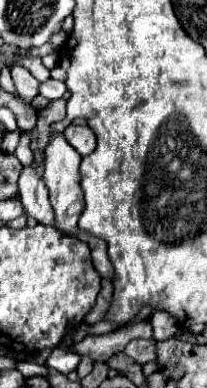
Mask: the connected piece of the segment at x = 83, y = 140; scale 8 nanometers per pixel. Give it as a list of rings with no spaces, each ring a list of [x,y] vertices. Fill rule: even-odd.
[[[70,125],[66,129],[66,141],[84,157],[88,155],[94,147],[96,147],[96,137],[94,137],[94,131],[90,127],[82,127],[82,125]]]

